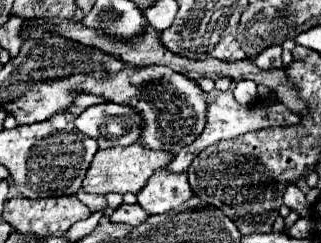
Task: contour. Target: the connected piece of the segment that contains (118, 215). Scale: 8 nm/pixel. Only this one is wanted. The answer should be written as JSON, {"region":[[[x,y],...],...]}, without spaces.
{"region":[[[121,204],[121,206],[115,210],[115,214],[111,216],[111,222],[123,222],[123,224],[127,224],[127,226],[139,226],[139,224],[145,222],[147,218],[149,218],[147,212],[145,212],[139,204],[133,204],[133,206]]]}

